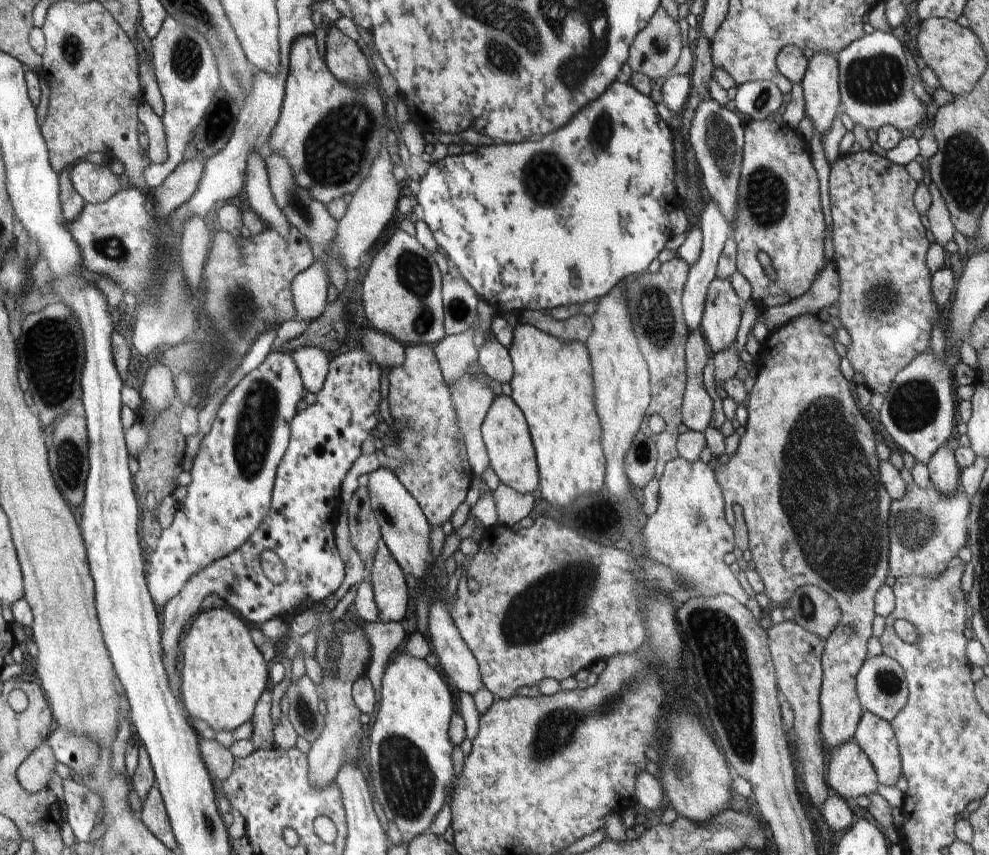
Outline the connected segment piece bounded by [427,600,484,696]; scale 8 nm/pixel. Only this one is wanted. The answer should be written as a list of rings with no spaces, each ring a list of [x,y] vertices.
[[[436,600],[434,604],[431,604],[432,606],[429,606],[427,629],[428,632],[430,632],[430,640],[432,640],[432,644],[434,644],[432,651],[436,652],[439,664],[444,669],[444,672],[452,678],[454,684],[456,684],[456,688],[458,688],[460,692],[474,696],[474,694],[484,686],[482,678],[480,678],[479,664],[472,652],[468,650],[468,646],[464,644],[464,639],[460,636],[460,632],[458,632],[458,629],[454,626],[454,622],[452,622],[452,618],[450,618],[450,614],[448,614],[446,604],[447,601],[442,602],[442,600]]]

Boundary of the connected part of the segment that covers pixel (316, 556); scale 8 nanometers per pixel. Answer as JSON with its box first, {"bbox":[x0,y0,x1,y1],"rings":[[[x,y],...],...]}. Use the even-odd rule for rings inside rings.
{"bbox":[160,349,382,680],"rings":[[[360,349],[331,358],[326,380],[320,392],[316,394],[316,402],[308,405],[302,412],[297,412],[290,423],[289,445],[277,466],[270,508],[266,518],[262,520],[262,525],[258,526],[258,530],[238,550],[215,560],[191,576],[183,590],[165,604],[161,615],[160,646],[162,646],[164,668],[170,680],[176,674],[178,640],[184,632],[184,626],[200,610],[201,601],[206,596],[210,594],[220,596],[230,609],[244,616],[246,622],[260,624],[272,618],[294,619],[305,610],[316,611],[326,597],[340,588],[340,584],[345,579],[345,568],[335,543],[335,528],[341,508],[342,483],[350,468],[362,454],[362,443],[377,433],[379,422],[374,413],[378,411],[382,400],[380,384],[382,384],[382,370],[376,364],[376,360],[368,356],[368,352]],[[263,550],[276,552],[278,558],[282,560],[286,568],[284,584],[272,584],[264,576],[259,559]]]}

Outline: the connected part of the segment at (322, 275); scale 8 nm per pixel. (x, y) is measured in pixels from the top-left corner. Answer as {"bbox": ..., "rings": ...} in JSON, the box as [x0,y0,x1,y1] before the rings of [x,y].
{"bbox":[292,262,330,320],"rings":[[[313,262],[308,270],[300,272],[292,280],[295,320],[317,319],[328,306],[328,288],[330,280],[324,262]]]}

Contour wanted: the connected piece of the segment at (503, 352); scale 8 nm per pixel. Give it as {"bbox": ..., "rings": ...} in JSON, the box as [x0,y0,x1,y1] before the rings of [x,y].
{"bbox":[478,338,513,384],"rings":[[[488,338],[478,351],[478,364],[486,376],[504,384],[513,377],[513,362],[507,348],[494,338]]]}

